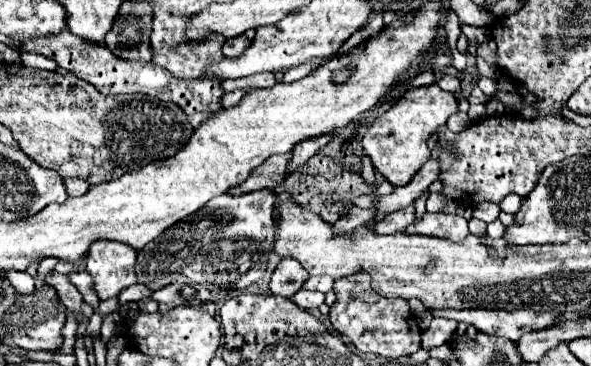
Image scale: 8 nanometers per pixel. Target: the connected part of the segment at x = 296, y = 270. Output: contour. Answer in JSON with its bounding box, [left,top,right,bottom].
[269,257,309,297]

